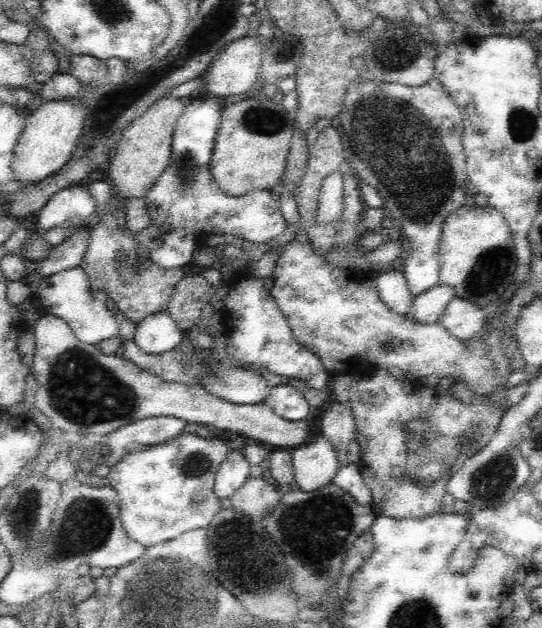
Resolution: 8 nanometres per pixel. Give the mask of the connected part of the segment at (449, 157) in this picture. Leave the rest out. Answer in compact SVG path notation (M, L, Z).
M357 78L346 91L346 96L344 97L344 103L342 103L342 113L339 113L339 125L341 134L345 138L346 148L350 169L354 174L354 177L358 178L358 185L366 184L372 187L376 187L378 193L383 199L384 205L383 210L394 221L397 228L400 230L401 234L406 237L409 241L409 248L407 253L405 253L405 263L404 269L402 270L405 275L405 280L410 290L410 295L416 297L430 288L437 286L439 284L439 273L440 273L440 260L438 260L438 241L440 241L440 233L442 232L442 227L446 217L450 213L454 213L457 209L464 207L466 205L466 186L464 181L467 179L467 165L465 162L465 155L463 150L463 145L461 144L463 136L463 117L458 104L450 97L442 83L435 78L430 79L423 85L418 86L408 86L401 85L398 83L387 83L380 82L376 79L374 81L364 81L362 78Z

